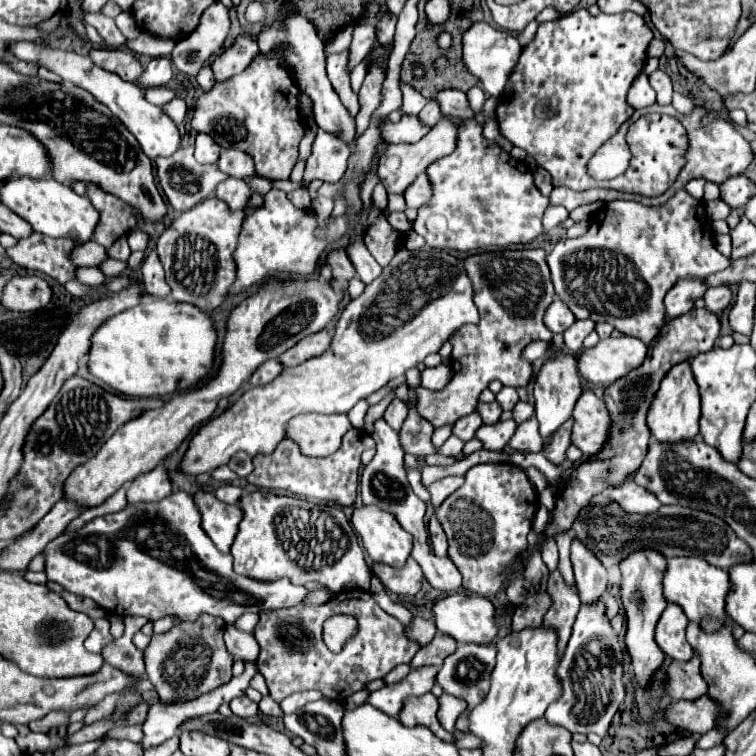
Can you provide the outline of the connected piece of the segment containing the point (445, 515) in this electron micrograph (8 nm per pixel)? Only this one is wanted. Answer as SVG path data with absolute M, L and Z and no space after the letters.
M478 464L470 468L464 478L466 482L444 500L444 504L436 510L436 516L442 522L448 536L448 556L464 578L462 586L466 590L476 592L478 596L492 596L506 580L506 566L512 564L524 550L524 544L528 544L526 536L532 528L534 514L540 506L538 492L528 482L526 472L514 464Z

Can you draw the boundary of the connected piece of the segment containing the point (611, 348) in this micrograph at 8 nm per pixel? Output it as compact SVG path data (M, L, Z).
M632 336L604 338L596 346L582 350L578 370L586 382L608 386L638 368L644 362L646 352L648 346Z

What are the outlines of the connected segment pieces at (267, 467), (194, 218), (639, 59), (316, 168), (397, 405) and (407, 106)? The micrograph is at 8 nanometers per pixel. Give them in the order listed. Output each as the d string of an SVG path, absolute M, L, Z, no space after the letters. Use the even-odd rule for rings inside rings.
M348 430L342 446L326 458L312 458L304 456L300 448L296 448L294 440L284 438L274 454L268 456L256 456L254 458L254 472L248 476L248 482L256 488L272 488L272 490L286 490L296 496L316 498L334 502L338 506L352 506L356 502L358 492L358 468L360 468L360 456L364 450L374 448L374 440L364 430Z
M210 196L196 208L182 212L158 240L158 256L166 270L166 282L172 288L172 298L194 304L206 312L218 308L236 278L232 252L238 244L244 212L232 212L224 200Z
M574 10L562 18L540 24L536 38L522 50L516 70L512 72L508 86L498 98L496 120L500 124L500 132L518 148L524 148L532 154L540 168L552 174L554 186L566 186L572 190L588 190L588 188L616 188L640 196L660 196L668 190L680 172L668 172L668 168L656 168L656 176L652 176L652 168L644 168L644 176L640 172L624 172L610 182L594 180L586 164L594 156L594 152L612 138L620 124L632 116L632 108L626 102L626 94L634 78L642 72L646 62L646 48L654 38L652 28L640 14L624 12L624 14L600 14L592 16L588 10Z
M318 128L312 144L312 156L306 160L304 184L310 184L316 178L322 182L340 180L340 176L344 176L344 168L348 168L348 156L350 144L342 136Z
M394 398L390 404L388 404L388 408L386 408L386 412L384 412L384 420L386 420L386 424L390 424L390 428L394 428L396 432L402 428L402 422L406 420L406 416L408 416L408 408L406 408L406 404L402 402L402 400L398 400L398 398Z
M400 84L402 86L402 112L404 114L418 114L420 108L428 102L424 96L420 96L420 92L414 92L408 84Z

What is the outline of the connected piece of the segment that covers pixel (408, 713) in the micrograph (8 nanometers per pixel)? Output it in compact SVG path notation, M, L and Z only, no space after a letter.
M424 694L424 696L410 696L408 700L404 700L404 710L400 710L400 716L398 720L404 724L404 726L426 726L430 728L440 740L448 740L448 742L454 742L454 734L452 732L446 732L438 718L436 718L436 712L438 712L438 700L434 694Z

